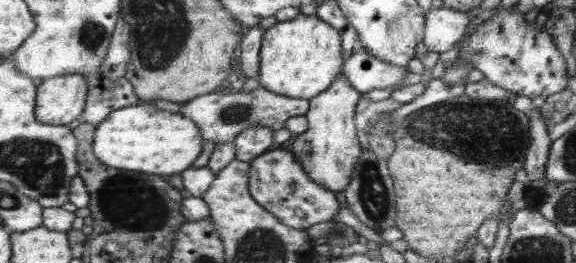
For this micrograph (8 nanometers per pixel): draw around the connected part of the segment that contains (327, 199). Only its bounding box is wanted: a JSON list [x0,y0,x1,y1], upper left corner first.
[249,150,341,230]

